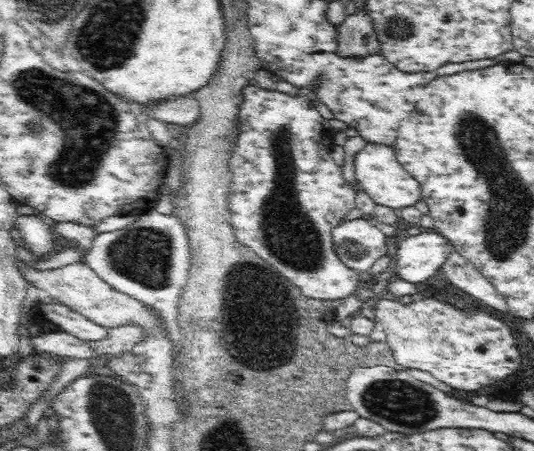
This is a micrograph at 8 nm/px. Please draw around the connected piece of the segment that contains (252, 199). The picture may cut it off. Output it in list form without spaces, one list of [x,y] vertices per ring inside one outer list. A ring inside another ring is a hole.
[[[248,84],[242,91],[244,103],[240,107],[238,114],[239,125],[241,125],[241,132],[237,137],[235,146],[233,147],[233,154],[229,159],[229,167],[232,172],[231,188],[229,191],[229,208],[231,211],[231,225],[233,226],[233,234],[237,237],[237,241],[248,248],[254,253],[258,253],[264,261],[273,269],[277,271],[284,278],[292,281],[304,295],[312,297],[312,299],[321,300],[334,300],[334,299],[348,299],[358,290],[358,283],[364,278],[358,270],[349,268],[335,252],[333,242],[333,229],[344,221],[344,218],[352,209],[356,209],[354,198],[360,191],[356,191],[352,185],[348,184],[343,176],[343,171],[340,166],[335,162],[332,155],[328,154],[328,150],[333,144],[336,144],[336,135],[338,134],[332,129],[328,120],[325,119],[316,106],[315,91],[313,87],[304,87],[300,89],[296,95],[289,93],[282,93],[278,90],[267,90],[260,86]]]

